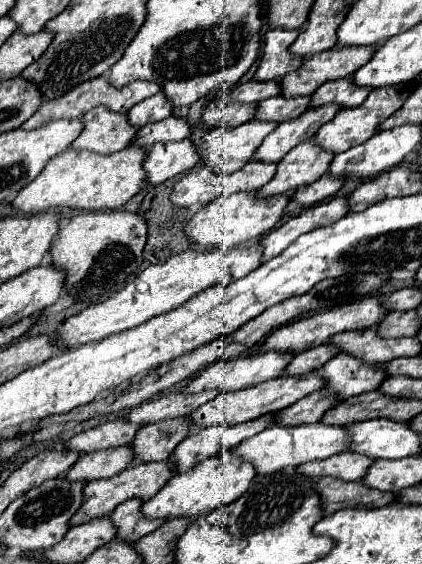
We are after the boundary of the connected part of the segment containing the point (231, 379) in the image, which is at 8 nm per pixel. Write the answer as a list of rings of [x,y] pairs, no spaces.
[[[269,350],[269,352],[257,352],[257,354],[249,354],[249,356],[239,356],[235,360],[217,360],[211,366],[207,366],[205,370],[201,370],[189,382],[185,392],[201,392],[201,390],[207,390],[207,388],[217,388],[221,392],[227,392],[227,390],[241,390],[241,388],[247,388],[247,386],[255,386],[259,382],[281,376],[285,372],[285,366],[293,360],[293,356],[295,356],[293,352]]]

